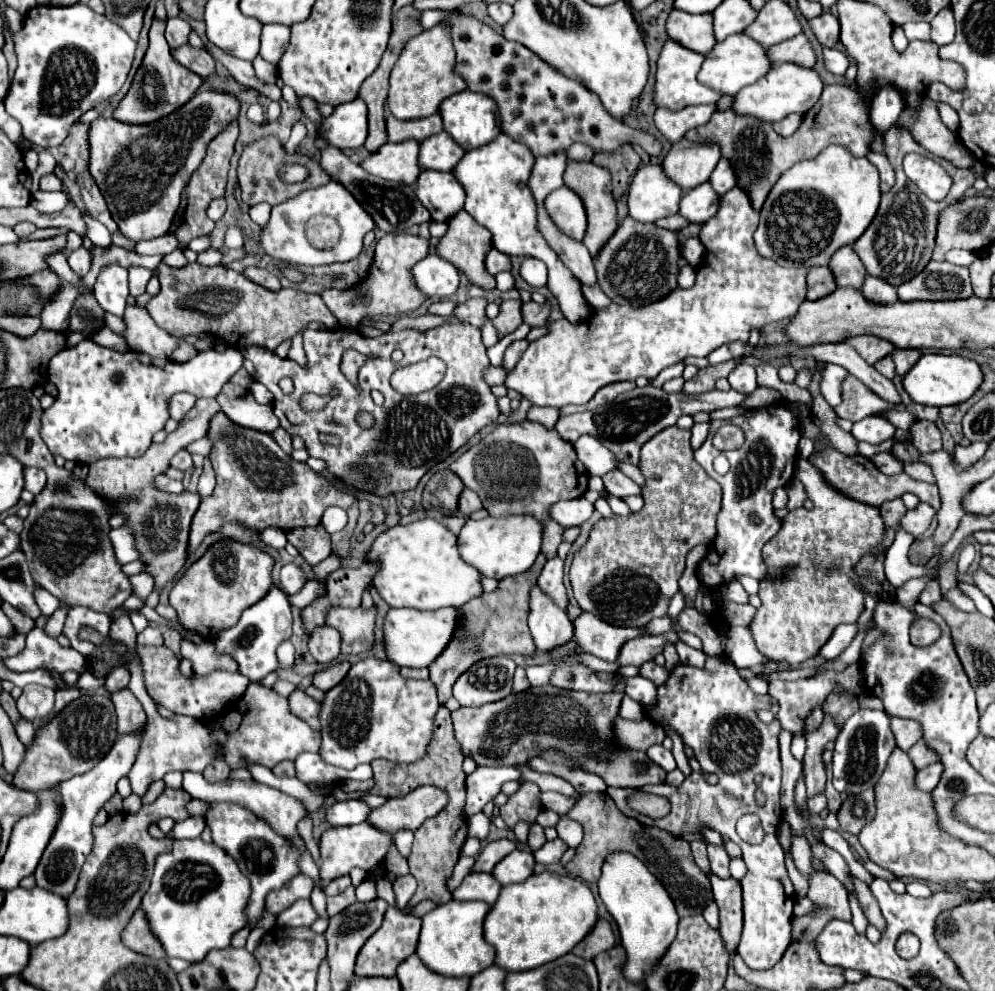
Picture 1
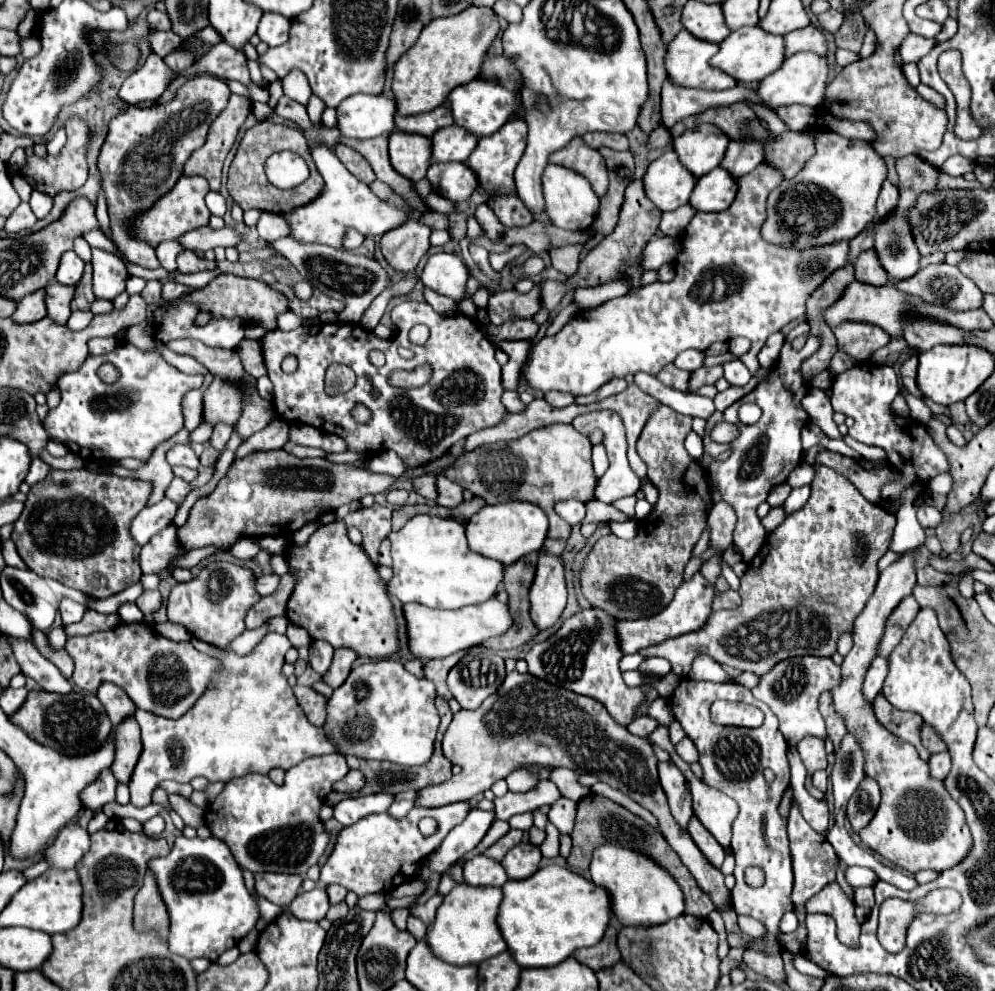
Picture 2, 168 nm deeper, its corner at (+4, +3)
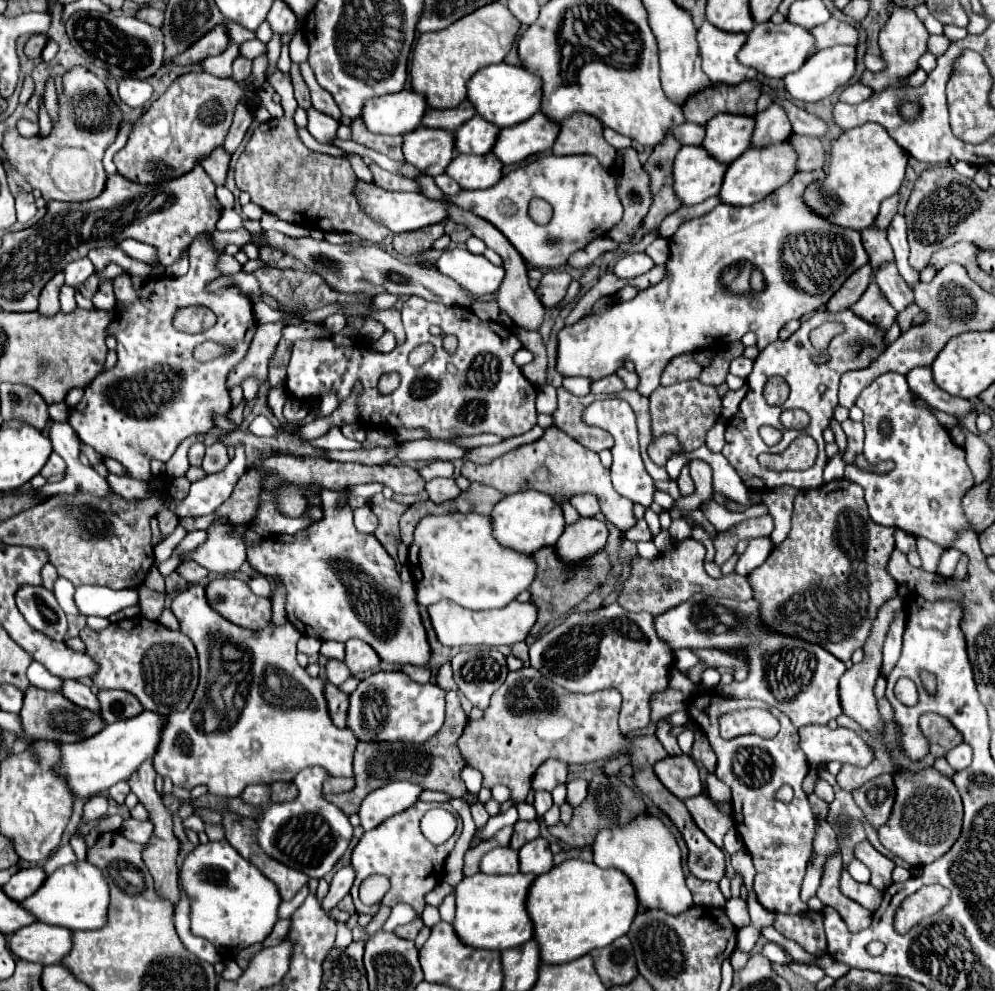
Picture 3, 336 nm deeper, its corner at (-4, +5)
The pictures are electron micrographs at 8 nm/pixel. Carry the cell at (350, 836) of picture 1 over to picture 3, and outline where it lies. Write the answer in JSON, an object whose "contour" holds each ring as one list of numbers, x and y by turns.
{"contour":[[418,801,408,811,402,811,398,815,386,819,374,831,368,831,368,833,362,835,362,839,358,841,358,845,352,851,352,865,356,869,356,881,354,881,354,887,352,887,350,895,354,899,354,905,356,905,358,913,372,915,372,917,378,913,378,905,368,907,368,905,364,905,358,899,358,887,360,887,360,883,366,877,370,877,370,875,386,875,390,879,392,887,386,893,386,897,382,899,382,903,388,905,388,907,394,907,398,903,408,903,418,915,422,915,422,911,426,907,426,899,424,897,426,897,426,893,430,893,440,883,438,879,444,875,442,871,444,871,446,857,448,857,448,853,452,851,456,839,462,833,462,819,458,815,456,833,444,845,432,845,430,841,426,841,424,835,422,835,422,831,420,831,420,819,432,807,440,807,440,803,422,803,422,801]]}

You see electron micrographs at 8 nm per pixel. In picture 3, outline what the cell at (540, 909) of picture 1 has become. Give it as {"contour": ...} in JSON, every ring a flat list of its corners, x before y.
{"contour":[[566,859,560,867,540,875,528,893,528,913,534,923,534,939,540,945,542,963,574,961,596,947,606,947,628,933,638,911,632,881,618,869,600,869,594,863]]}

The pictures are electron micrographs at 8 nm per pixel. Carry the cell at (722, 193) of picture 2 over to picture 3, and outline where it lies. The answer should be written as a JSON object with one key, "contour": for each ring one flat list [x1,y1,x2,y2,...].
{"contour":[[790,137,784,139,782,143,776,143,776,145,772,143,770,147,750,147,734,163,730,163,724,175,724,183,720,187,722,203,754,205,762,201,764,197,772,195,778,187,786,185,794,177,794,171,798,171,796,163,798,163,798,153,794,151]]}

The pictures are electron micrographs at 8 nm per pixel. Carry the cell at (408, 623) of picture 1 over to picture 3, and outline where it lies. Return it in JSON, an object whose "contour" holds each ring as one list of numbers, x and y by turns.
{"contour":[[438,601,436,605,428,607,432,625,436,629,436,635,440,643,448,647,458,647,458,645,514,645,520,643,528,637,532,625,538,619,538,607,534,603,520,603,512,601,504,609,490,609,490,611,470,611,454,601]]}

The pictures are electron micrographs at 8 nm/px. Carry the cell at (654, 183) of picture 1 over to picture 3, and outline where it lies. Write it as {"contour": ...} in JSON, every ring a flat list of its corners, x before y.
{"contour":[[700,145,698,147,682,147,676,155,676,161,674,161,674,191,682,199,682,205,696,205,712,195,718,195,726,167,728,167,726,163,716,161]]}

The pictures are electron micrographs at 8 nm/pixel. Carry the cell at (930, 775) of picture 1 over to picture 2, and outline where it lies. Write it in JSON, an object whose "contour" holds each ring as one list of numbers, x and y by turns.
{"contour":[[948,753,934,755,934,757,930,757,928,765,930,765,930,773,932,773,932,777,942,781,942,779,948,775,948,771,950,771,950,765,952,765,952,763,950,763,950,755,948,755]]}

